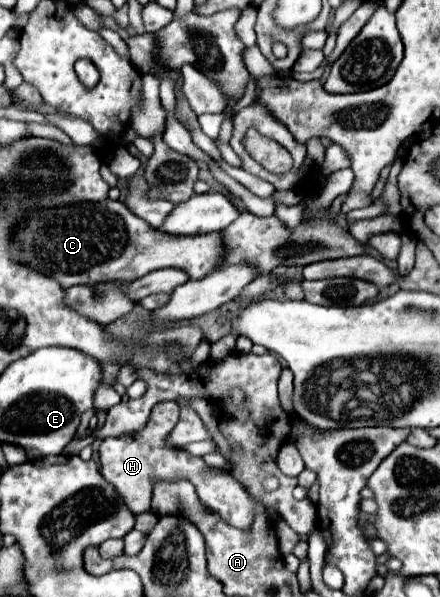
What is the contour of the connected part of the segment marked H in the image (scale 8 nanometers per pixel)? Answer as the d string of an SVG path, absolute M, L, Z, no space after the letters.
M162 401L152 409L150 421L142 431L134 435L124 435L118 439L114 437L104 439L100 445L100 465L102 465L104 479L110 485L114 485L118 495L124 499L126 507L132 509L136 515L150 511L152 479L170 479L170 481L190 479L196 487L198 497L206 507L210 507L212 511L216 509L220 519L224 519L228 525L242 531L250 531L254 515L264 513L264 507L256 503L244 491L244 487L238 481L234 481L230 475L226 475L220 469L210 469L210 465L202 461L202 457L192 457L184 451L176 451L166 445L166 437L177 424L179 415L180 407L176 401Z

